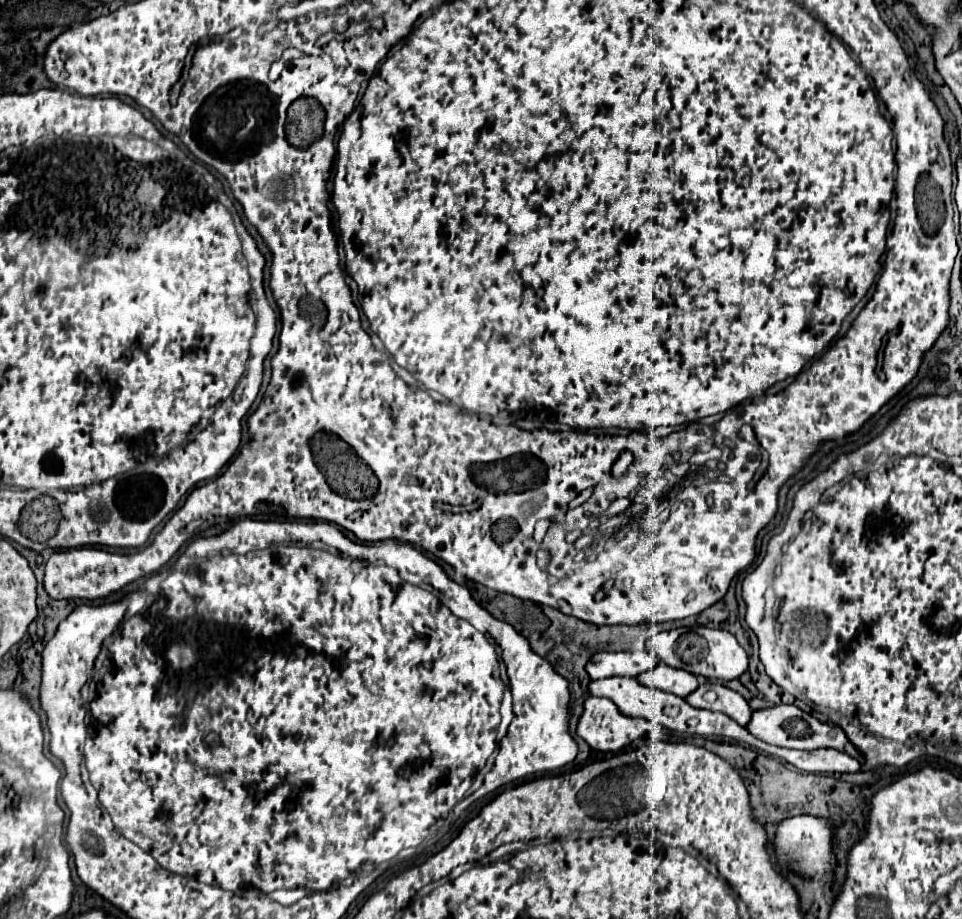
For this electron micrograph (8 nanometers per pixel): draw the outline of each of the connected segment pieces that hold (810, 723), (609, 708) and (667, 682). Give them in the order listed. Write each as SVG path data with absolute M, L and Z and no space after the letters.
M774 705L774 707L764 707L764 709L756 709L752 711L752 717L746 725L746 729L770 743L770 745L778 745L778 747L788 747L788 749L820 749L820 747L834 747L840 751L846 751L848 755L856 757L862 763L860 753L854 749L854 745L848 741L848 737L844 735L844 731L838 725L832 723L820 723L818 719L814 719L810 713L804 713L802 709L798 709L796 705Z
M588 697L576 733L596 751L618 751L646 733L646 719L626 717L604 697Z
M662 663L646 673L640 673L636 679L646 687L670 691L678 697L686 697L690 691L694 691L698 687L698 679L692 673L682 671L682 669L674 669L666 663Z

